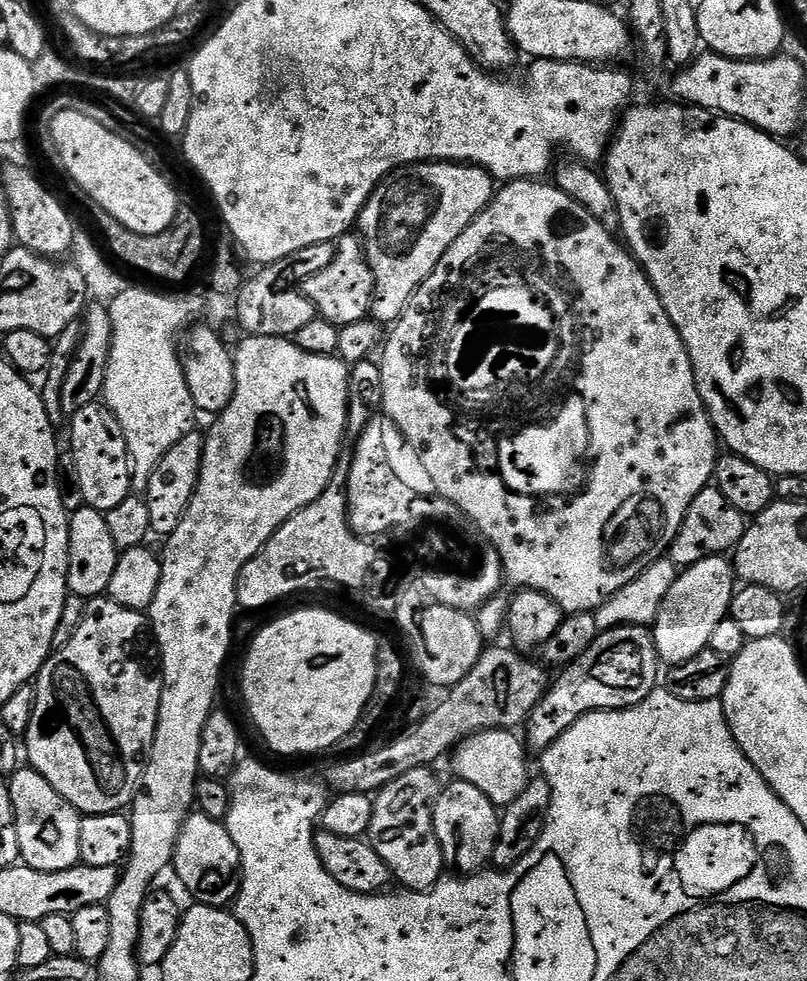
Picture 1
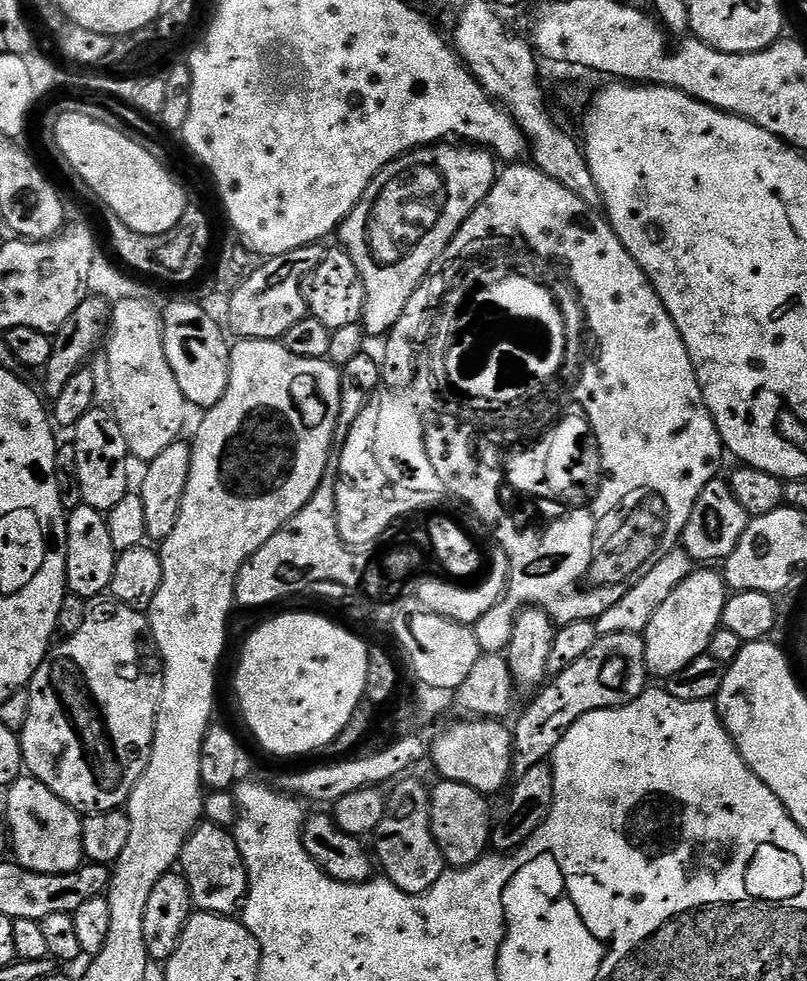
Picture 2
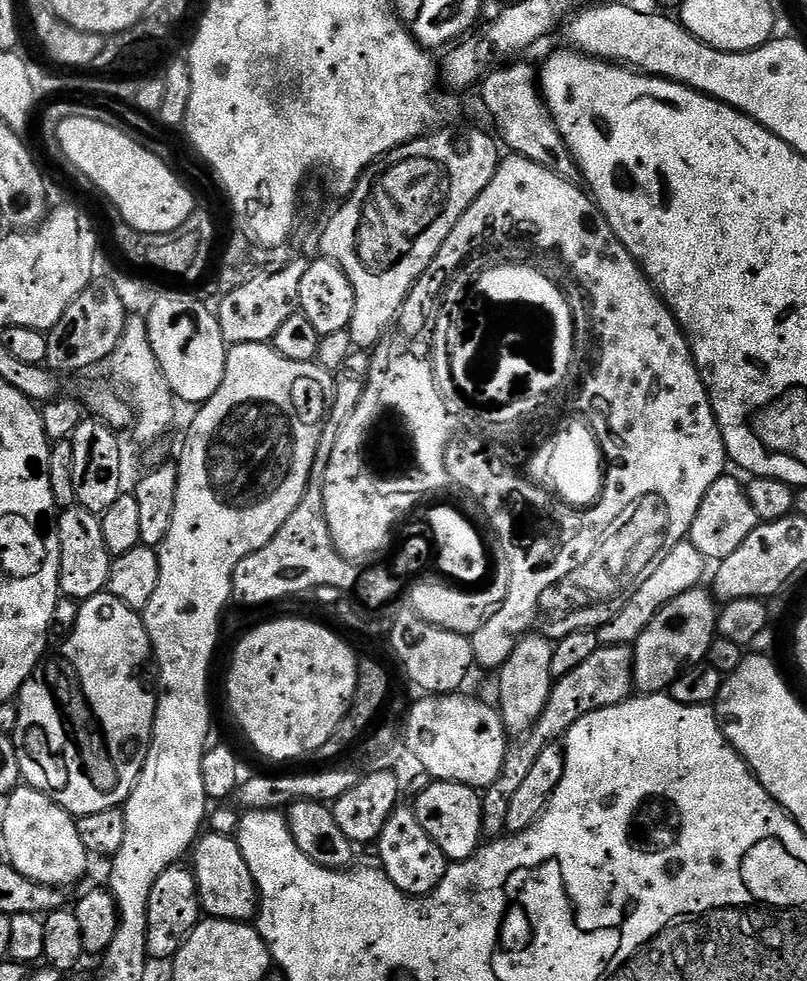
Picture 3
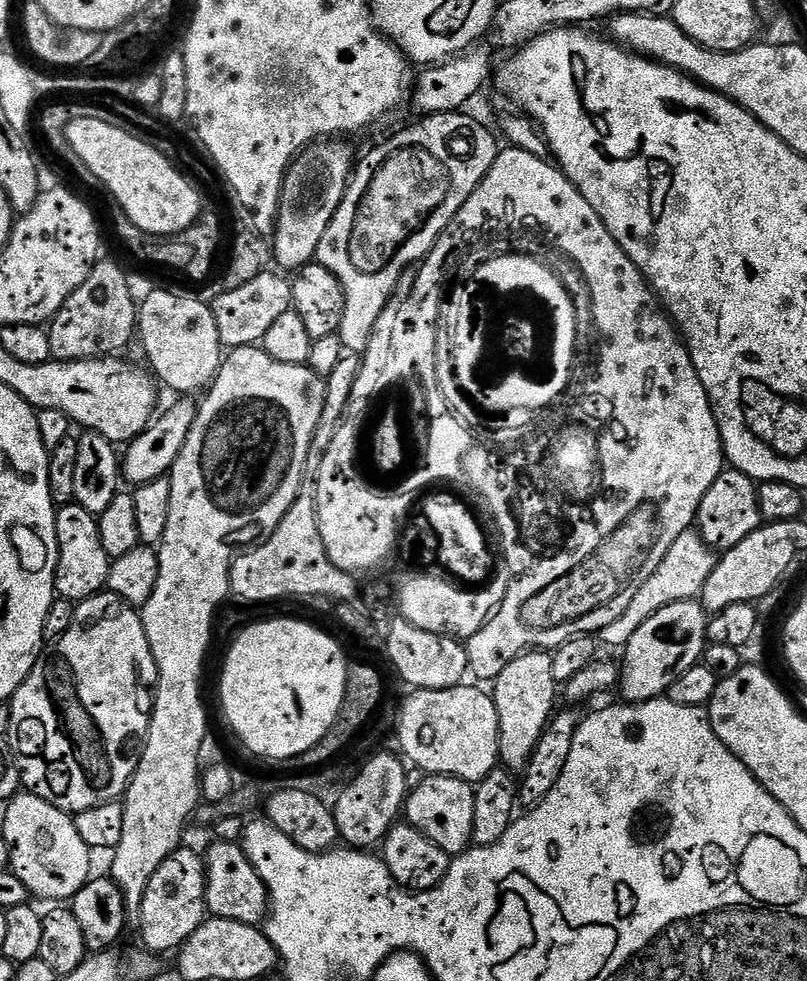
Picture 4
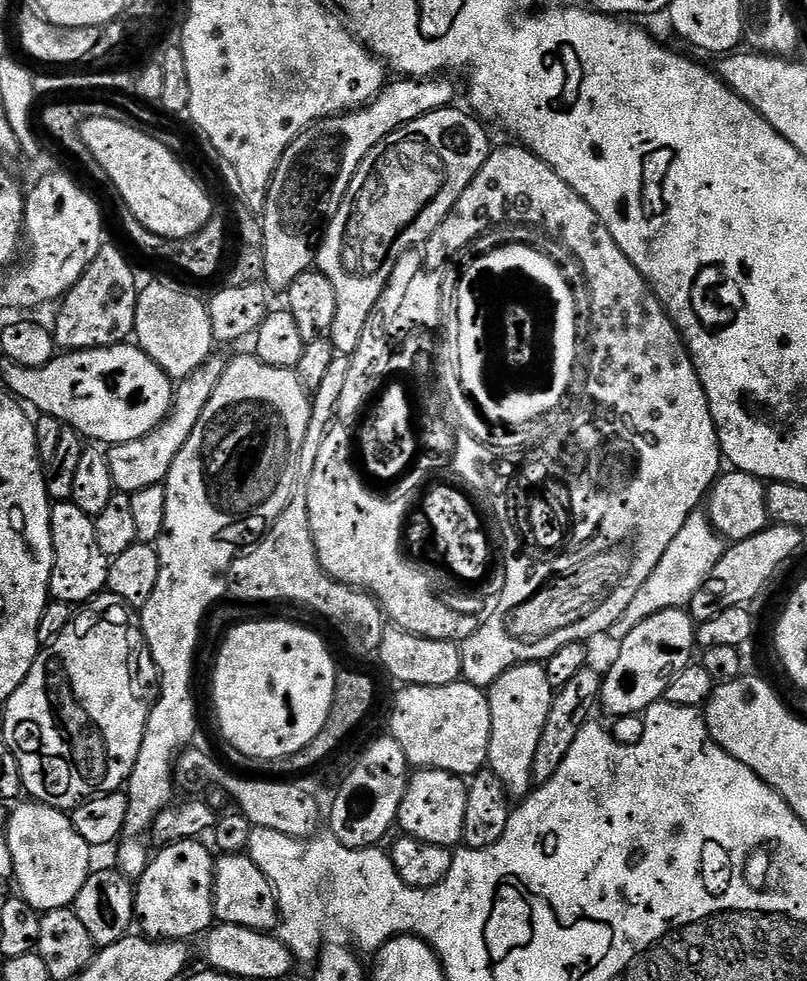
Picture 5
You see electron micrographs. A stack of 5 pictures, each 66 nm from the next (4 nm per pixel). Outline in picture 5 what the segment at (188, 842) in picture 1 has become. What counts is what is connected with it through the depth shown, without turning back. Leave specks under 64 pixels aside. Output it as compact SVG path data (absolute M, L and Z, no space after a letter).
M222 854L215 859L213 868L215 870L215 886L213 888L215 917L221 923L238 925L258 932L270 932L279 925L276 893L272 884L250 856Z

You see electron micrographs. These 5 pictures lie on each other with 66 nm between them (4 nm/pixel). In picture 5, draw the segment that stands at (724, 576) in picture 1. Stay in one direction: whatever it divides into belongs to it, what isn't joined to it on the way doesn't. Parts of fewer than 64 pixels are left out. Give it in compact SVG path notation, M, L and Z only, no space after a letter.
M684 608L662 610L662 614L654 614L654 618L646 618L646 622L634 626L634 630L619 641L620 653L609 666L608 673L603 673L599 707L604 707L612 716L639 717L651 704L657 703L672 679L693 663L692 651L698 648L697 627L691 611Z

